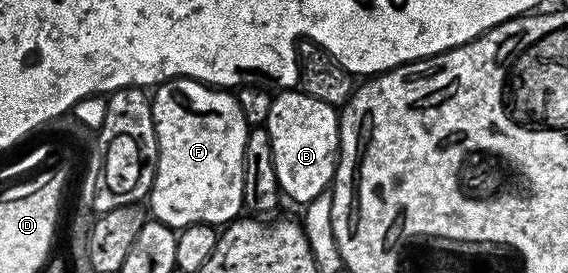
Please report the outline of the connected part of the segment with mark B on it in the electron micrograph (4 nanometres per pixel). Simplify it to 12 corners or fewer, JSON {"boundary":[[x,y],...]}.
{"boundary":[[304,91],[273,98],[274,171],[304,207],[332,186],[339,113]]}

